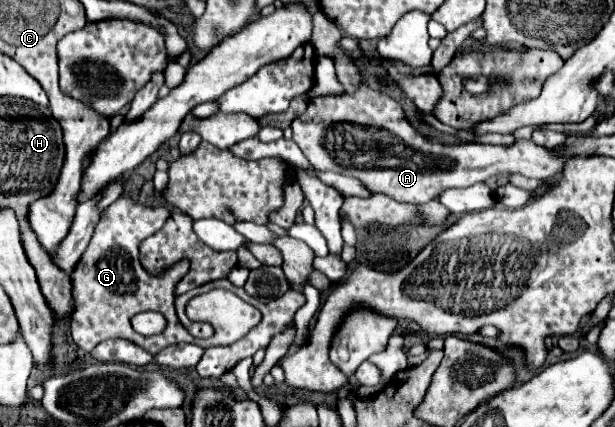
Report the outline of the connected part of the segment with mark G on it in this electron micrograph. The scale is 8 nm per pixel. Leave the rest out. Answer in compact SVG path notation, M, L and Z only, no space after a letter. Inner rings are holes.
M120 196L114 204L110 204L102 212L100 222L94 228L94 236L86 252L78 260L74 272L70 274L72 286L74 286L72 338L82 350L92 352L92 348L98 342L108 340L108 338L132 340L140 344L142 348L146 348L150 354L160 352L168 344L178 344L178 342L196 342L198 346L208 348L216 344L232 344L260 322L260 312L232 292L232 314L222 314L220 338L200 340L188 334L188 330L180 324L176 310L174 310L174 286L188 272L188 266L190 266L188 260L180 260L174 266L170 266L166 272L152 276L140 264L140 254L138 254L142 240L156 234L168 216L170 216L168 208L146 208L128 196ZM144 310L160 312L166 318L168 324L164 332L156 336L140 336L134 332L130 318Z

